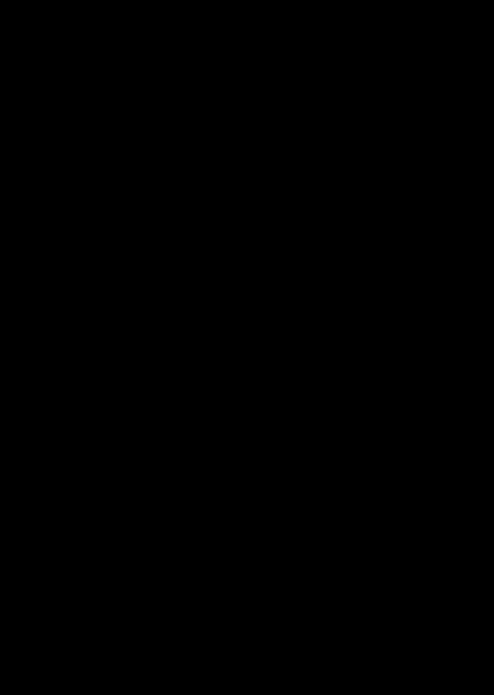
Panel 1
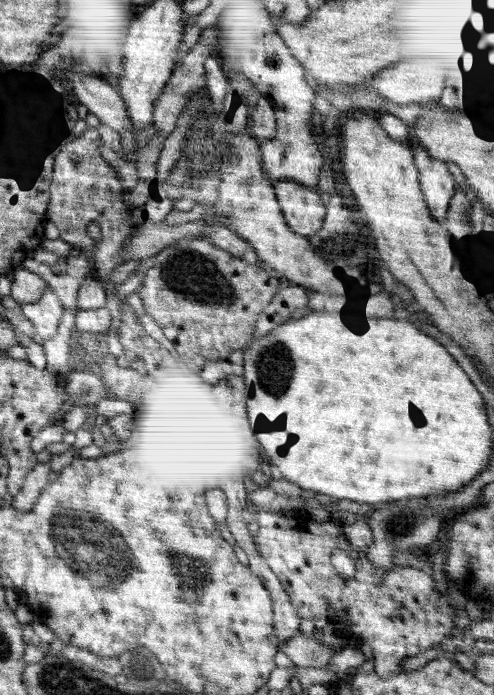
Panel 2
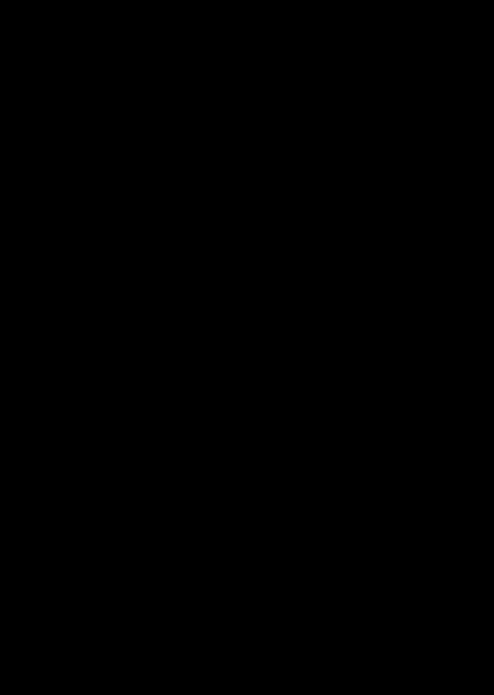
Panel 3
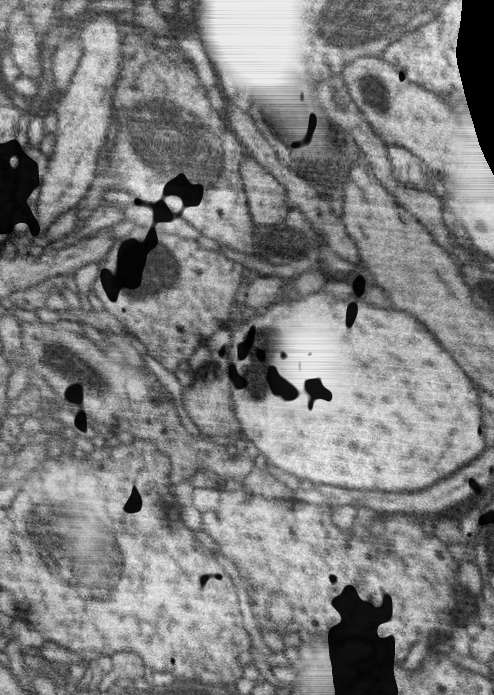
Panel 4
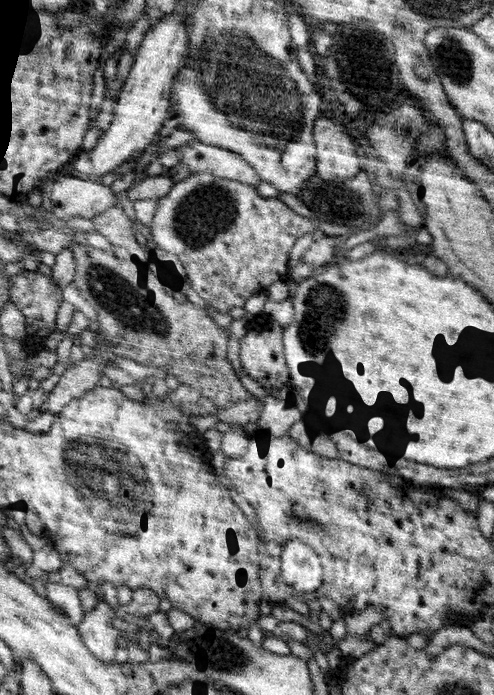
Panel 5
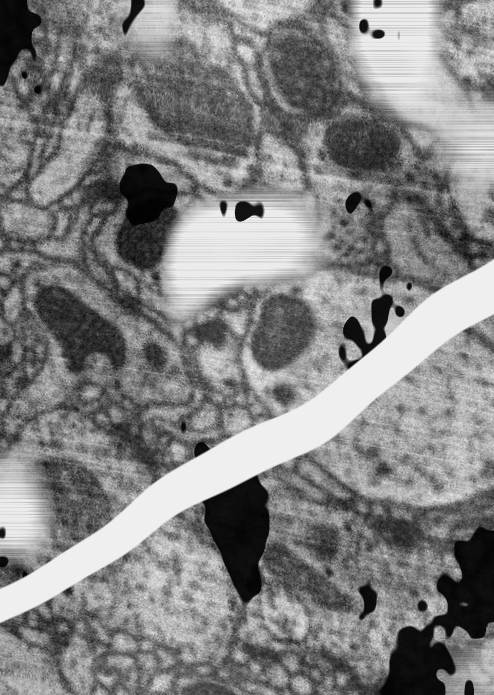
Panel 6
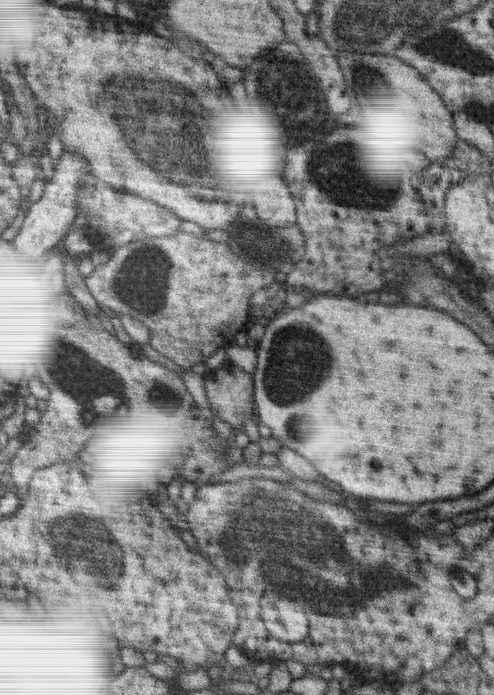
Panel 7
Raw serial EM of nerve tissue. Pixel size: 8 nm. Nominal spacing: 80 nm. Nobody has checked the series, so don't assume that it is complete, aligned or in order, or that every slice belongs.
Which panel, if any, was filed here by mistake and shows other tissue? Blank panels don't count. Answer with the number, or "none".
none

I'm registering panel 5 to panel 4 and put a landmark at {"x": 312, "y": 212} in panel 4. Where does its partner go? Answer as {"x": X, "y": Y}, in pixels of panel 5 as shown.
{"x": 383, "y": 176}

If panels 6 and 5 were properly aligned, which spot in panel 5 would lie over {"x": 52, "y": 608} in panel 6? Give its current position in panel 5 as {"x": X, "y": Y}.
{"x": 73, "y": 562}

